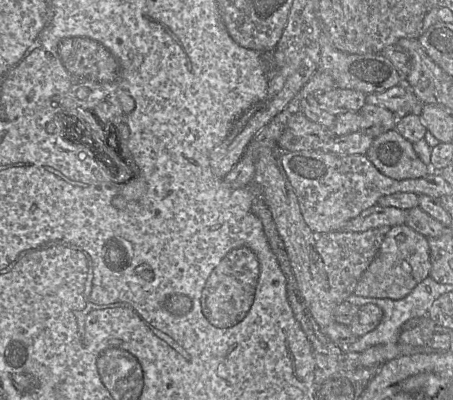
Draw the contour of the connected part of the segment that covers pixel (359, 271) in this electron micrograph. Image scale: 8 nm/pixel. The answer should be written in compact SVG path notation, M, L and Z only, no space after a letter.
M383 226L364 232L335 231L317 235L316 248L328 276L333 299L340 304L354 293L356 286L377 256L386 235L392 227Z

